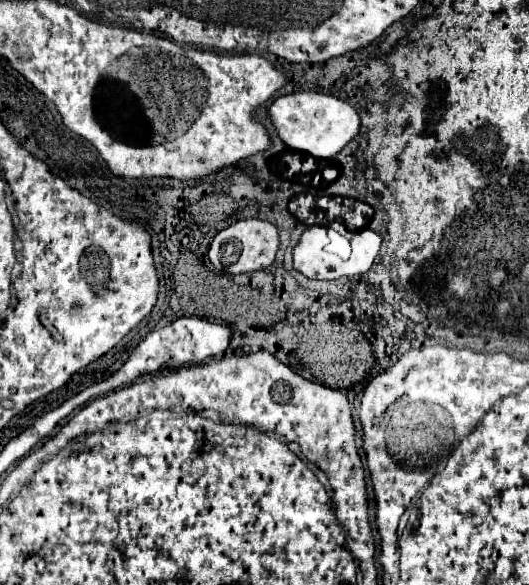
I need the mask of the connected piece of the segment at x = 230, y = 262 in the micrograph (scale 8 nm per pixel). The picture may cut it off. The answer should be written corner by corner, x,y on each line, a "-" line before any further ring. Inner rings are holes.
241,219
225,229
221,229
211,245
209,245
209,259
215,265
217,271
223,273
251,273
251,271
261,271
265,267
269,267
275,259
279,247
279,235
277,235
277,227
269,221
263,219

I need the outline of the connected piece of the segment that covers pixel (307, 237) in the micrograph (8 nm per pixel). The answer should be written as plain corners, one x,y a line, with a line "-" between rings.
335,221
327,227
311,225
303,231
299,243
293,249
293,267
311,279
339,279
343,275
359,277
367,273
369,267
373,265
379,253
379,245
381,245
381,237
369,227
351,231
341,221

